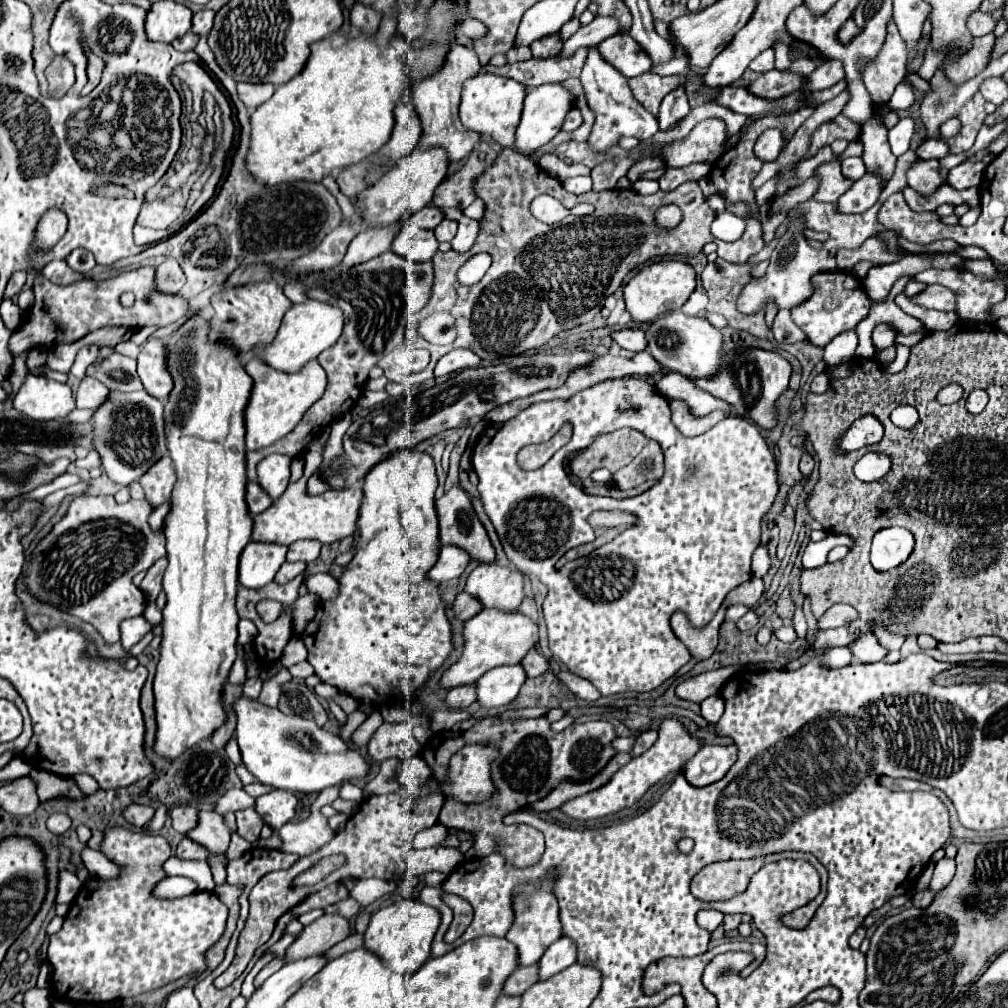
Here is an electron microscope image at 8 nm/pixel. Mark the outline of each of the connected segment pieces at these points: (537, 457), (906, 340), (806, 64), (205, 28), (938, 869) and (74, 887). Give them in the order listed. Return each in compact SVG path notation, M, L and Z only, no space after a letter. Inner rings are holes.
M566 424L544 446L538 446L537 454L531 454L531 446L525 446L517 454L520 468L522 470L538 470L538 468L542 468L550 460L550 456L570 440L570 436L572 436L572 426Z
M918 332L910 335L898 334L894 340L894 346L898 346L898 344L902 344L902 346L908 346L908 348L912 348L914 344L918 344L927 334Z
M802 59L793 61L787 71L801 75L808 75L816 68L817 64L812 59Z
M200 10L200 12L194 14L190 30L198 36L206 36L212 28L212 22L214 22L214 12L212 10Z
M942 858L942 860L938 860L938 862L935 863L929 889L934 892L943 889L944 886L952 880L954 872L956 872L956 864L954 864L954 860L950 860L950 858Z
M60 870L58 876L58 892L56 892L56 904L70 904L76 894L80 892L80 880L68 872L68 870Z

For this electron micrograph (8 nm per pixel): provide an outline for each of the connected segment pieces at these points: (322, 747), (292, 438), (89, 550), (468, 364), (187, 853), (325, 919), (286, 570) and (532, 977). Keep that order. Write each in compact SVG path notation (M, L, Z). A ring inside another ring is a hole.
M244 696L236 702L236 712L236 740L242 752L242 760L248 772L254 774L260 784L268 784L280 790L320 794L324 788L362 780L370 774L370 764L360 754L360 750L352 748L340 736L322 730L314 724L314 720L286 716L280 710L268 708Z
M390 250L354 268L346 268L344 264L338 264L332 270L310 272L300 278L302 284L306 286L308 298L334 304L344 312L344 318L346 318L344 332L330 350L318 356L318 362L328 374L328 386L326 386L324 396L306 412L306 416L298 422L298 426L288 436L278 440L282 444L272 444L258 452L246 454L246 464L248 464L246 476L250 480L256 480L256 464L264 456L272 452L280 452L280 448L286 456L302 454L306 444L322 428L326 428L328 424L332 424L332 420L350 412L356 406L360 394L364 392L370 368L376 366L376 362L384 354L394 350L404 340L404 326L406 326L408 312L416 314L426 306L426 300L430 298L432 278L434 278L434 270L430 262L412 264L408 260L402 260Z
M78 496L68 514L54 526L54 530L38 544L34 550L30 570L26 576L28 592L42 602L48 602L88 624L92 624L108 644L120 640L120 622L124 618L140 616L146 610L146 596L132 584L132 578L148 570L158 558L166 556L164 548L164 532L152 532L148 524L148 516L152 514L152 506L148 500L130 500L126 504L118 504L114 496Z
M458 348L458 350L452 350L438 360L438 364L434 368L434 376L440 378L440 376L462 372L466 368L476 368L476 366L480 366L480 362L482 360L478 356L474 356L474 352L470 352L466 348Z
M184 838L184 840L178 844L176 854L178 854L180 858L184 858L184 860L206 860L206 858L208 858L206 846L202 846L202 844L194 842L194 840L190 842L188 838Z
M322 914L302 930L296 942L286 950L286 960L300 960L308 956L326 954L334 944L350 934L350 922L338 914Z
M284 562L284 566L278 570L278 574L276 574L274 580L278 584L286 584L286 582L290 582L292 578L296 578L304 570L306 570L306 564L302 564L302 562Z
M538 964L534 966L520 966L504 984L506 996L520 996L524 994L532 984L538 982Z

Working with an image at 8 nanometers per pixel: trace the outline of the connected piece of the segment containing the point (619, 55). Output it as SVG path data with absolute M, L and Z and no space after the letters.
M628 32L604 40L602 44L598 44L598 50L604 56L604 60L608 60L626 78L640 76L642 72L648 72L652 68L650 56L646 56L646 52L638 48L636 40Z

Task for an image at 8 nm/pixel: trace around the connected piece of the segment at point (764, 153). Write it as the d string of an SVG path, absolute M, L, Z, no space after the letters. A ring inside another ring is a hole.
M764 130L754 146L754 154L762 160L762 162L774 162L786 148L788 138L782 134L782 130Z

